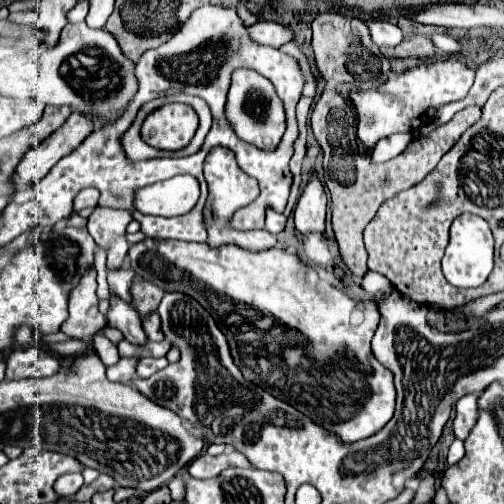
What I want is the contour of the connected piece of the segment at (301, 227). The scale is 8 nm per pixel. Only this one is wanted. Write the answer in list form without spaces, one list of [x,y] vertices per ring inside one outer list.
[[[317,176],[309,180],[305,190],[301,192],[301,198],[295,206],[295,226],[301,234],[311,234],[311,232],[325,232],[325,190],[323,184],[319,182]]]

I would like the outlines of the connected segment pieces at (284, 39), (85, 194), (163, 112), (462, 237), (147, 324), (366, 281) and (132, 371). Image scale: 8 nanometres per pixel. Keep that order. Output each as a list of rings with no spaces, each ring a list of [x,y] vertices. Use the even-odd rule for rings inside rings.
[[[257,22],[257,24],[249,26],[249,34],[259,44],[267,44],[267,46],[275,46],[275,48],[281,48],[283,44],[287,44],[295,38],[293,30],[279,22]]]
[[[85,188],[85,190],[81,190],[79,194],[77,194],[77,198],[75,198],[75,212],[79,212],[79,210],[83,210],[83,208],[87,208],[87,206],[91,206],[91,208],[95,208],[97,206],[97,200],[99,200],[99,192],[95,190],[95,188]]]
[[[165,104],[149,118],[145,118],[141,126],[141,138],[149,142],[153,148],[185,148],[193,134],[197,132],[199,116],[193,108],[185,104]]]
[[[461,214],[451,224],[449,244],[443,256],[443,274],[449,284],[457,288],[475,288],[481,286],[493,270],[493,236],[489,224],[481,216]]]
[[[153,312],[153,314],[147,314],[147,316],[141,316],[141,324],[143,324],[145,334],[147,334],[151,340],[163,340],[159,314],[155,314],[155,312]]]
[[[367,272],[363,278],[361,278],[361,288],[369,294],[369,296],[373,296],[373,294],[377,294],[377,292],[381,292],[381,290],[391,290],[391,282],[385,278],[385,276],[381,276],[381,274],[377,274],[377,272]]]
[[[121,358],[115,366],[107,368],[107,378],[111,382],[121,382],[121,384],[129,384],[135,374],[137,374],[137,362],[139,358]]]

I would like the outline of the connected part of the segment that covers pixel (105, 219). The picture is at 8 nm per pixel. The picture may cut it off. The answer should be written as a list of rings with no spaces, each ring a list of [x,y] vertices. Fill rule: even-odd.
[[[97,206],[87,220],[89,234],[97,244],[109,244],[107,270],[125,268],[125,256],[129,244],[125,240],[125,228],[133,220],[129,210],[113,210]]]

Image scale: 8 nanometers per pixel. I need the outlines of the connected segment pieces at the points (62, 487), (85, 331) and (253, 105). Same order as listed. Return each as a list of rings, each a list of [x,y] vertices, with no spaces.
[[[65,474],[55,482],[55,490],[57,494],[63,496],[73,496],[77,494],[77,490],[83,486],[83,476],[81,474]]]
[[[89,268],[87,274],[81,278],[81,282],[69,294],[69,318],[61,326],[61,332],[65,332],[71,338],[91,340],[93,334],[107,324],[105,316],[97,310],[95,278],[97,278],[97,272]]]
[[[235,70],[231,88],[225,104],[227,122],[233,126],[233,132],[243,142],[251,142],[261,150],[275,150],[285,134],[285,108],[281,98],[275,92],[275,86],[253,70]]]

